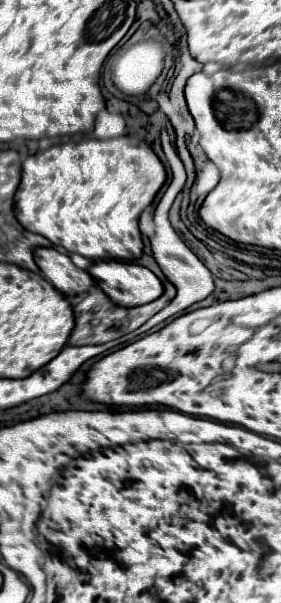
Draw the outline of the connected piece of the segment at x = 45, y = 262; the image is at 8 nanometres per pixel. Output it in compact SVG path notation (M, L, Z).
M35 248L33 256L43 276L65 296L83 294L95 284L89 272L77 268L67 254L61 254L55 248Z

